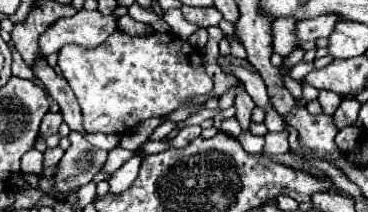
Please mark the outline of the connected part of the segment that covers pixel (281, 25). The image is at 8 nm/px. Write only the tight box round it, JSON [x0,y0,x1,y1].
[273,18,295,58]

